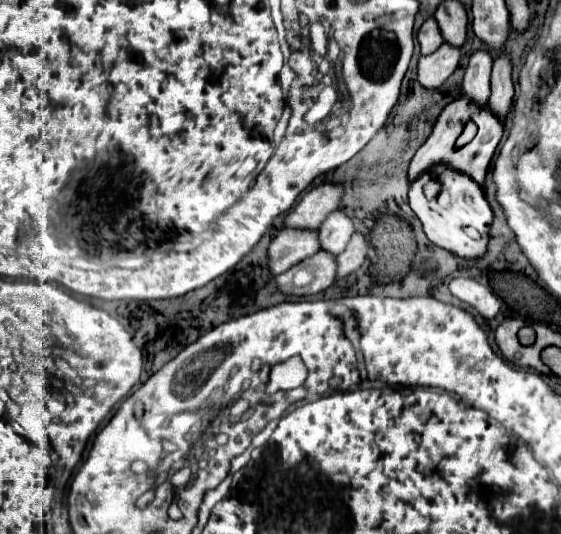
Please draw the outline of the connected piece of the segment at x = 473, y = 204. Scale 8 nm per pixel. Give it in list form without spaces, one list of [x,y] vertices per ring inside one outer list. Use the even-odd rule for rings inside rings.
[[[435,167],[433,171],[427,171],[409,189],[409,205],[417,215],[417,219],[423,223],[423,231],[433,245],[461,259],[481,259],[487,253],[493,211],[483,191],[467,175],[461,175],[459,171],[449,171],[449,167]],[[429,179],[441,181],[441,191],[433,201],[427,199],[423,193],[423,187],[429,183]],[[467,229],[473,229],[475,233],[467,233]]]

